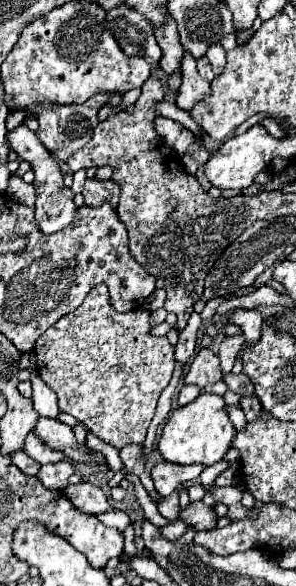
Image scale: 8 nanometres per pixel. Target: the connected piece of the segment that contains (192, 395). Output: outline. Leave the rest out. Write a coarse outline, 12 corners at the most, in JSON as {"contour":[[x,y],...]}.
{"contour":[[183,385],[179,391],[179,405],[197,399],[201,389],[197,385]]}

